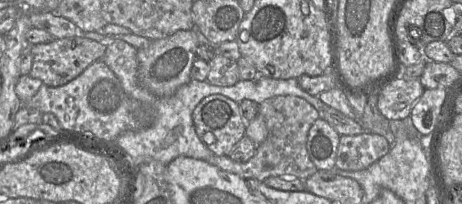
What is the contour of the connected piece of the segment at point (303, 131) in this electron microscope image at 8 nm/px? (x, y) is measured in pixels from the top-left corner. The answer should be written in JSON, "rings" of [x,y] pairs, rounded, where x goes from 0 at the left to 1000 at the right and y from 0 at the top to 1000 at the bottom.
{"rings":[[[636,466],[595,471],[558,515],[558,549],[571,578],[578,676],[554,716],[552,760],[530,799],[515,799],[496,765],[461,765],[446,784],[474,828],[506,848],[530,877],[569,892],[582,868],[649,873],[660,882],[688,833],[673,789],[662,701],[669,632],[690,578],[690,549],[660,485]]]}

